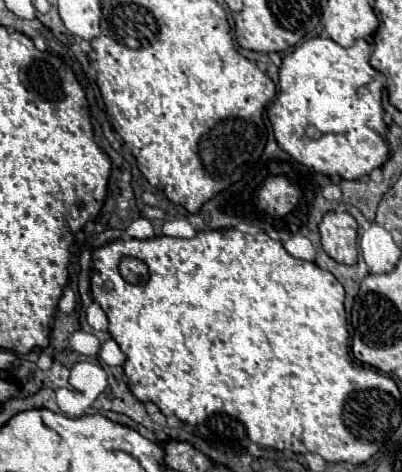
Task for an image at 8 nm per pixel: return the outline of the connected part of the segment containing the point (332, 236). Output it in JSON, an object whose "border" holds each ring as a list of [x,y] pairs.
{"border":[[[327,213],[319,223],[321,245],[329,257],[343,265],[357,263],[357,221],[345,213]]]}

